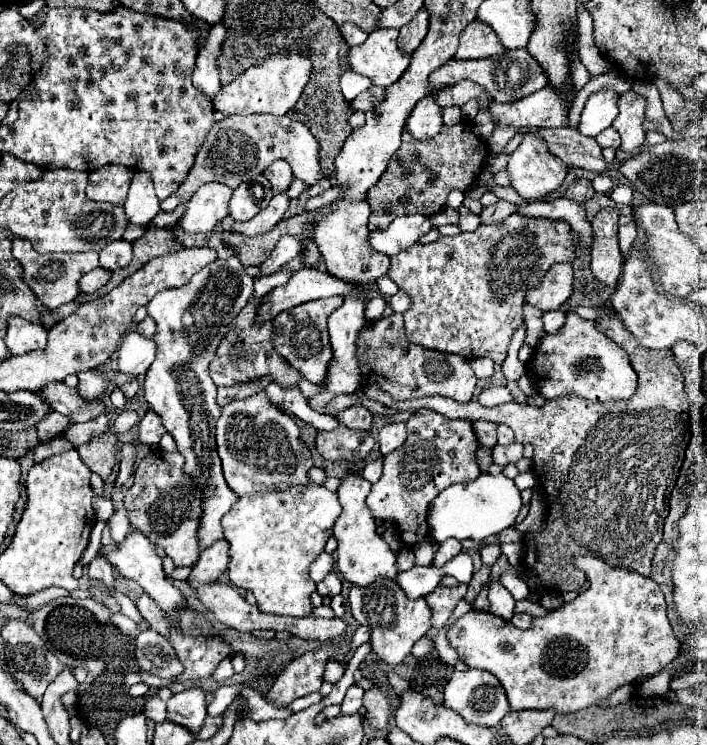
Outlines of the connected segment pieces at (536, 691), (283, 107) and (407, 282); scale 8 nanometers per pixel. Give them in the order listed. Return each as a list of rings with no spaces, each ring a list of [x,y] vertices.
[[[579,557],[573,563],[587,573],[591,583],[589,589],[575,601],[565,603],[543,617],[535,617],[529,629],[519,629],[490,612],[473,609],[447,629],[447,641],[459,653],[461,661],[465,661],[471,669],[489,671],[499,679],[507,693],[511,711],[555,709],[565,715],[575,713],[609,699],[609,695],[623,685],[659,673],[679,655],[681,647],[667,619],[663,591],[651,577],[643,577],[631,569],[611,567],[597,557]]]
[[[295,43],[289,49],[283,49],[275,55],[269,55],[263,63],[249,67],[245,73],[237,75],[231,83],[221,87],[221,93],[215,97],[213,105],[225,115],[251,115],[251,113],[269,113],[269,115],[285,115],[295,107],[299,97],[303,95],[305,85],[311,75],[311,59],[301,51],[301,43]]]
[[[513,213],[499,223],[481,223],[479,229],[473,233],[439,237],[433,243],[415,245],[407,251],[399,251],[399,255],[391,257],[391,267],[387,275],[411,295],[413,305],[409,311],[403,313],[405,333],[411,343],[443,353],[455,353],[465,359],[491,357],[495,363],[503,363],[507,357],[511,335],[523,323],[523,303],[527,291],[539,285],[541,277],[553,263],[573,259],[575,245],[567,221],[537,219]]]

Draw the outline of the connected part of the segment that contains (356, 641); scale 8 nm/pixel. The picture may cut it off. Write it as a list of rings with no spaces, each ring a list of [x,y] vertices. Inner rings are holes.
[[[361,625],[361,627],[359,627],[355,633],[353,633],[353,637],[351,637],[351,643],[349,643],[349,651],[347,651],[345,661],[349,661],[349,657],[355,653],[355,649],[357,649],[361,643],[369,641],[369,637],[371,637],[371,627]]]

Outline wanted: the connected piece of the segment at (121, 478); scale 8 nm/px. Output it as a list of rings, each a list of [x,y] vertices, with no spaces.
[[[125,443],[123,459],[119,463],[119,473],[115,479],[115,489],[121,489],[129,481],[129,477],[133,475],[133,467],[135,467],[135,443]]]

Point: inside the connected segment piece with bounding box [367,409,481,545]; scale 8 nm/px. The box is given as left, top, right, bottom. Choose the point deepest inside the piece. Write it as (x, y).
(438, 452)

